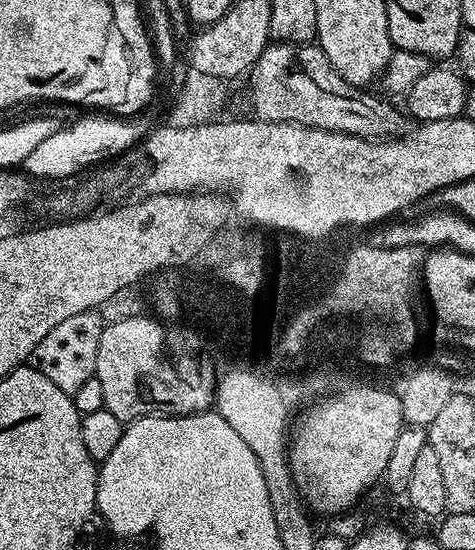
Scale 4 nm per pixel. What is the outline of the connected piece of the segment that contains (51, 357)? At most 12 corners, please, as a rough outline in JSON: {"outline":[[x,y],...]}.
{"outline":[[98,311],[56,325],[27,366],[72,396],[95,378]]}

